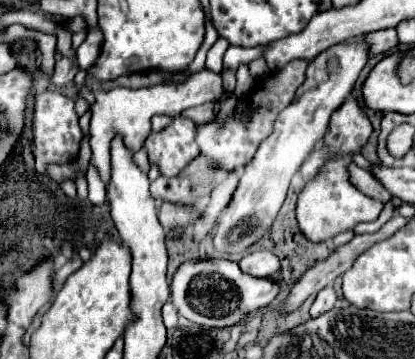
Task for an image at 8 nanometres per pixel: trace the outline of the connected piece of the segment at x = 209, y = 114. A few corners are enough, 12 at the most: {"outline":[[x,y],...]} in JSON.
{"outline":[[216,103],[184,111],[182,115],[194,119],[198,125],[208,125],[216,119]]}

